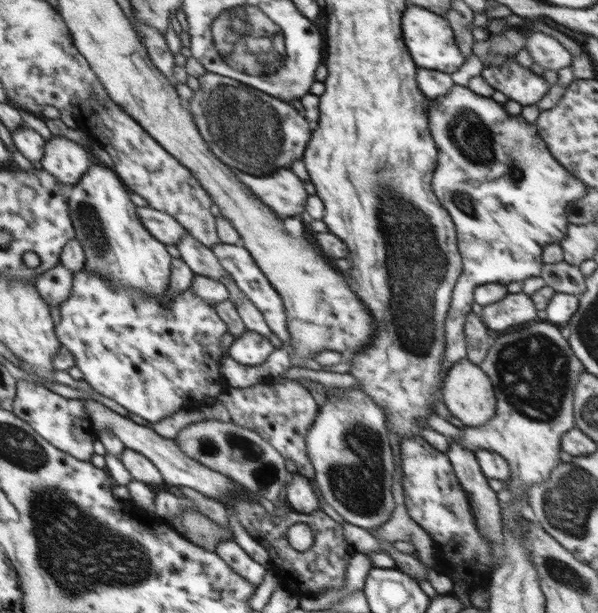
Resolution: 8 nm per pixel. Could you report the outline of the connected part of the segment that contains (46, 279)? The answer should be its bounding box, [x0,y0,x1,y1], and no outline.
[34,263,73,307]

